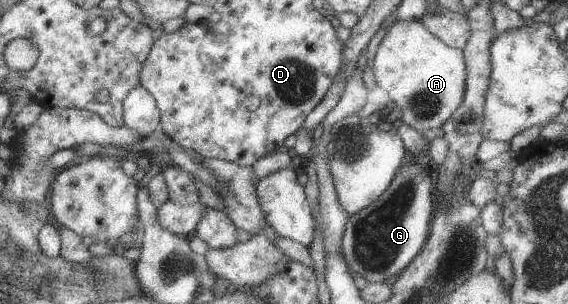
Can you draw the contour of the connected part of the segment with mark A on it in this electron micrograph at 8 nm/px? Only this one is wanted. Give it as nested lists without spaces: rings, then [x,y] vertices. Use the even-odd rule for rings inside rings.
[[[397,20],[380,44],[372,67],[379,86],[389,94],[394,104],[401,107],[404,124],[421,133],[445,126],[465,102],[469,79],[469,65],[465,51],[453,48],[445,40],[435,36],[422,20]]]

